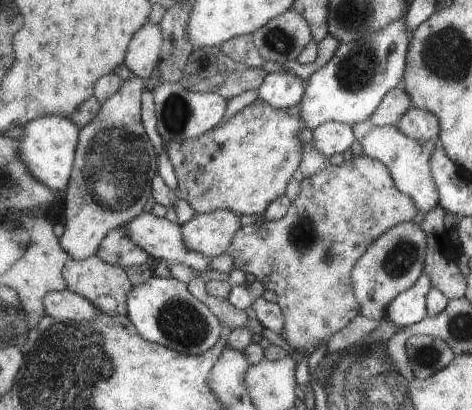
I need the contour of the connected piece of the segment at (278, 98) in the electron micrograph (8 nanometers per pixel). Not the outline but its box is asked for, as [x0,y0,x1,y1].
[258,72,305,110]

